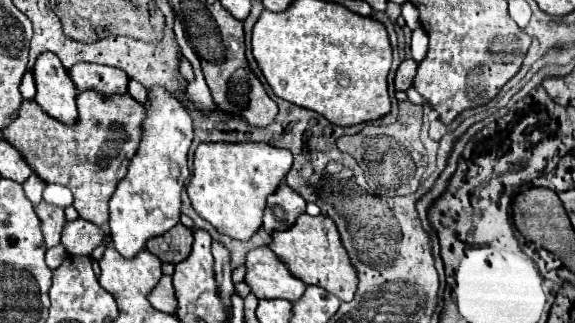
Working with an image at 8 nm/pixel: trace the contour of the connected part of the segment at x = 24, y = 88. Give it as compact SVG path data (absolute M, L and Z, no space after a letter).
M28 70L20 82L20 92L24 98L34 98L36 96L36 86L34 86L34 78L32 78L32 72Z

